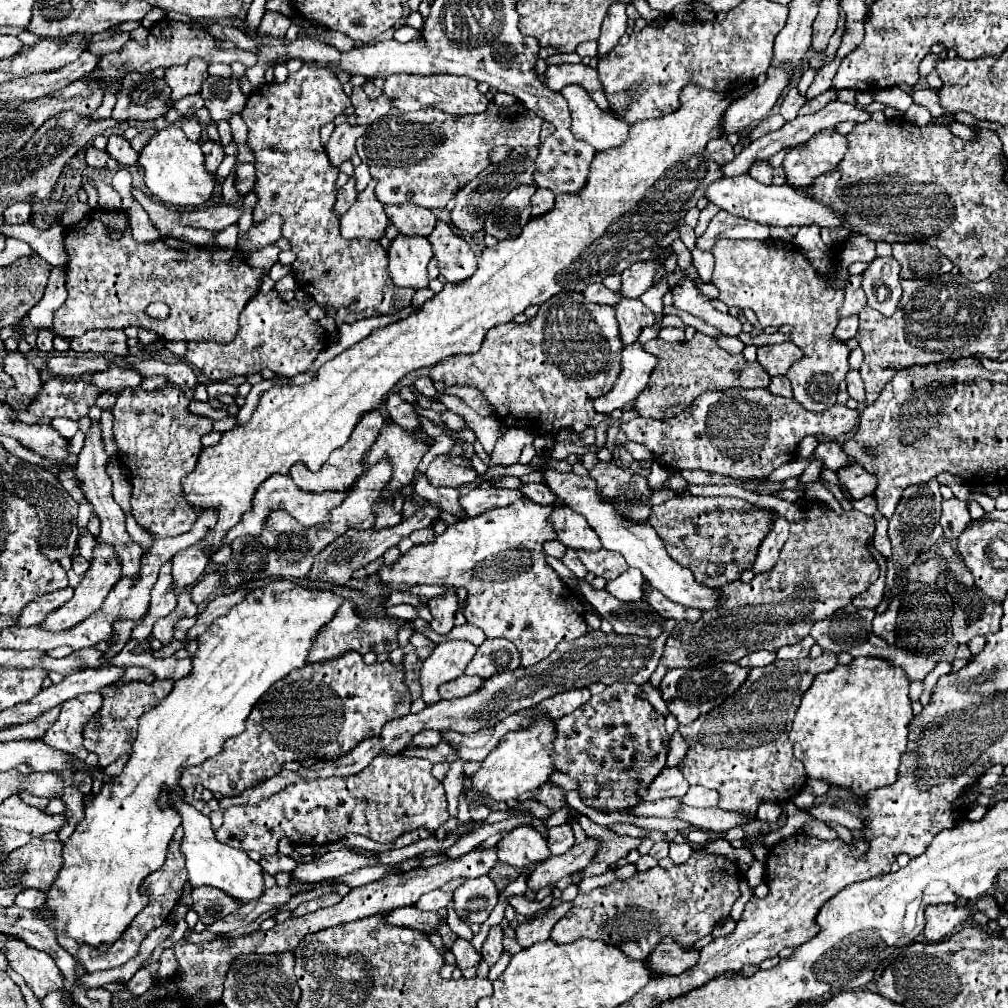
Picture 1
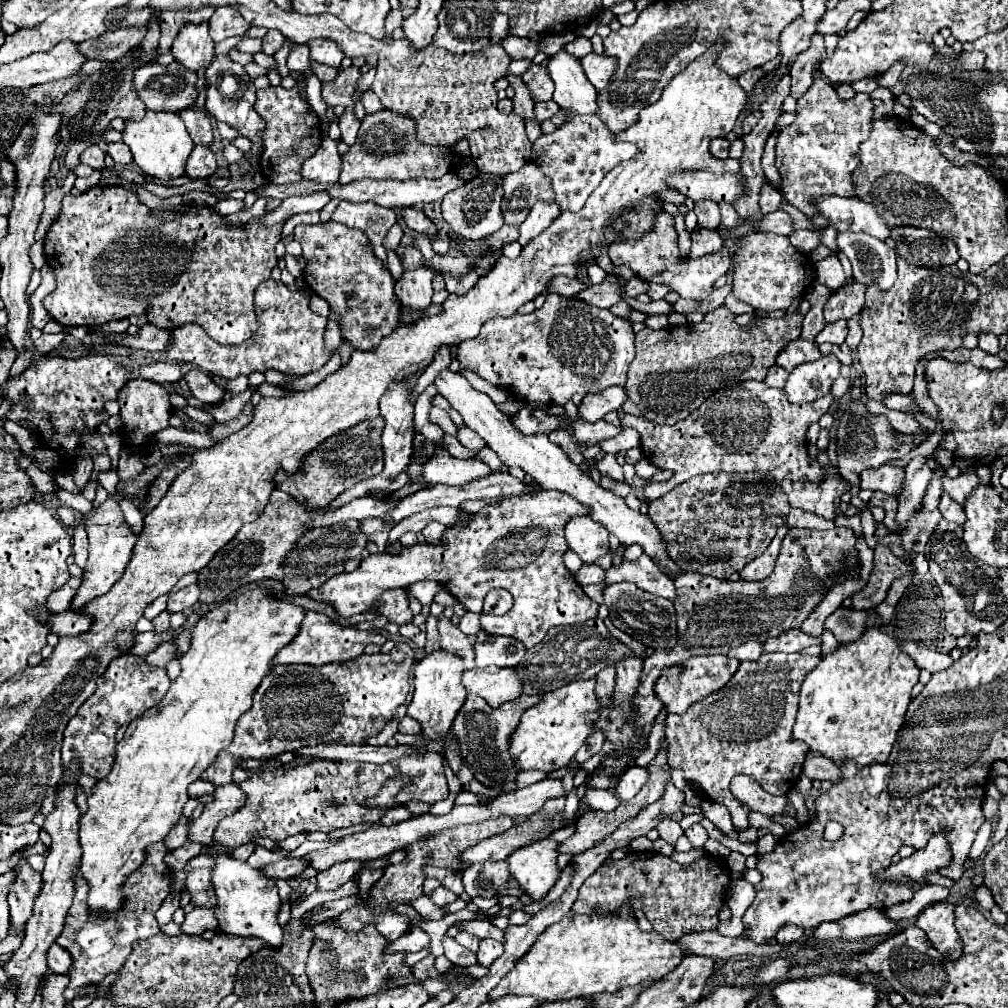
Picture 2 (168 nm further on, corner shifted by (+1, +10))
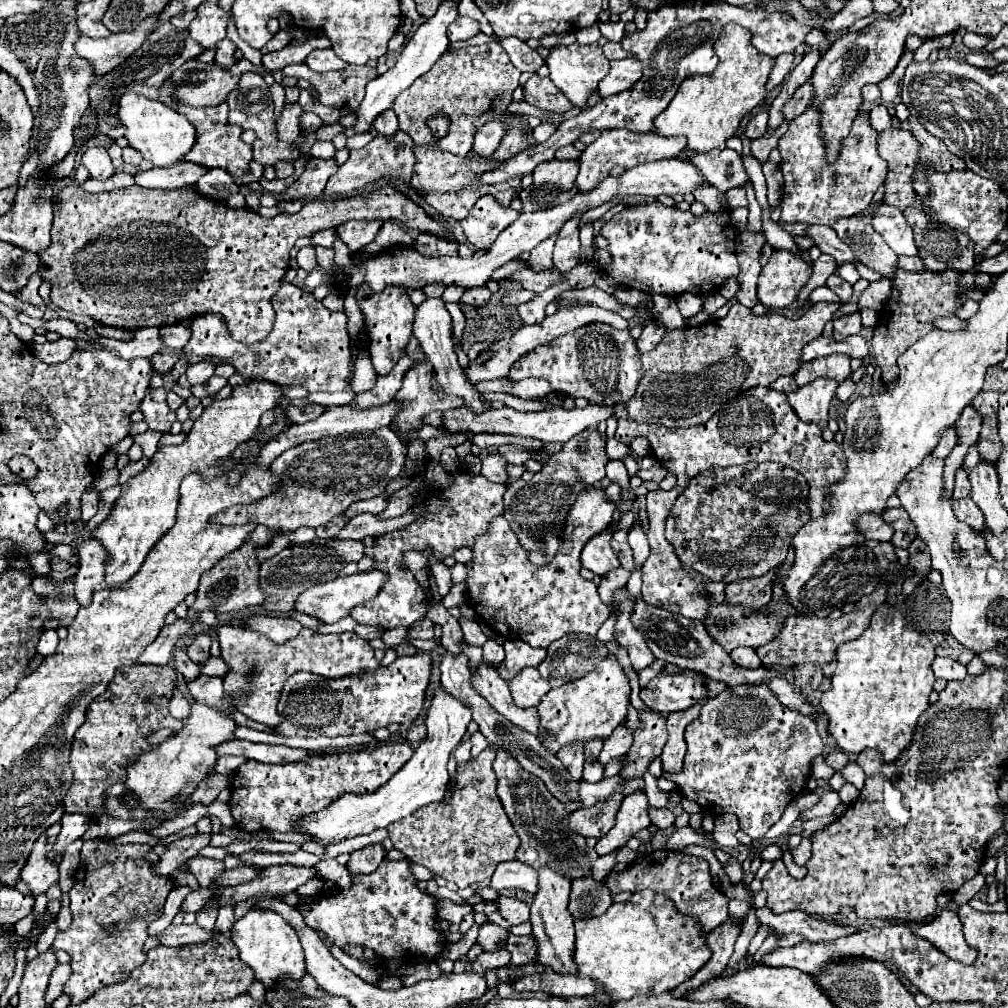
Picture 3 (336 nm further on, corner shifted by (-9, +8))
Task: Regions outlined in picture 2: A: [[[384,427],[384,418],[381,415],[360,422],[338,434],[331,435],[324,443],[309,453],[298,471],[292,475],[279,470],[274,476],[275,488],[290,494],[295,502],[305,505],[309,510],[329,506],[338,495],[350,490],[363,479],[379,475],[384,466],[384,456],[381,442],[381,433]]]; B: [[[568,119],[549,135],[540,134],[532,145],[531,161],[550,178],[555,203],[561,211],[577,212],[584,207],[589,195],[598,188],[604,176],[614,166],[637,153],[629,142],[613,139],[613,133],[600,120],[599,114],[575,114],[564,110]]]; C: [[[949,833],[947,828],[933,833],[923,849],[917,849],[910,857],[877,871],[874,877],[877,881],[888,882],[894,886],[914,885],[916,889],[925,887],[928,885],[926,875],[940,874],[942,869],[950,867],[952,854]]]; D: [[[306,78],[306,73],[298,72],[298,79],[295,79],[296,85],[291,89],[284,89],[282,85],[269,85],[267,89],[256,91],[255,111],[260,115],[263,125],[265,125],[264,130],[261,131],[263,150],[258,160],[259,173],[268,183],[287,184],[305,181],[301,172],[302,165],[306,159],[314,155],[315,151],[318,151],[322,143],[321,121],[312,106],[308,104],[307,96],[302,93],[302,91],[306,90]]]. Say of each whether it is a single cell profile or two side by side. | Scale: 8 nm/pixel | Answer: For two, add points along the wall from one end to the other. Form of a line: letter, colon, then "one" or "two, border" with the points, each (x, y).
A: one
B: one
C: one
D: one

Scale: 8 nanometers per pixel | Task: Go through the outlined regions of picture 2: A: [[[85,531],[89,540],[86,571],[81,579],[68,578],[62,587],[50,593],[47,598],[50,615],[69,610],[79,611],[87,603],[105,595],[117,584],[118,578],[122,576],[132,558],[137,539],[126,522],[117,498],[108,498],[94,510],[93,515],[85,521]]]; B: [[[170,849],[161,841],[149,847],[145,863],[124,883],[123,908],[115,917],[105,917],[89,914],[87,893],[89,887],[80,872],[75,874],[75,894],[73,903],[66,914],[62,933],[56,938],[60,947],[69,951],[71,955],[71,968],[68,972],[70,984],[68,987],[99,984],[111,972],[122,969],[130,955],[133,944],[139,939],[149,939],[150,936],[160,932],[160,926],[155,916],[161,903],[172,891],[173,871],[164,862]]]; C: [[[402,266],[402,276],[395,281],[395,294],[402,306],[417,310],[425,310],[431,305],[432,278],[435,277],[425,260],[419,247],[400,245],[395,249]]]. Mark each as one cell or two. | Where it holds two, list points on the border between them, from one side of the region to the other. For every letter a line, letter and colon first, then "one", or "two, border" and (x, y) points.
A: two, border (81, 579), (78, 588), (71, 598), (70, 609)
B: one
C: one

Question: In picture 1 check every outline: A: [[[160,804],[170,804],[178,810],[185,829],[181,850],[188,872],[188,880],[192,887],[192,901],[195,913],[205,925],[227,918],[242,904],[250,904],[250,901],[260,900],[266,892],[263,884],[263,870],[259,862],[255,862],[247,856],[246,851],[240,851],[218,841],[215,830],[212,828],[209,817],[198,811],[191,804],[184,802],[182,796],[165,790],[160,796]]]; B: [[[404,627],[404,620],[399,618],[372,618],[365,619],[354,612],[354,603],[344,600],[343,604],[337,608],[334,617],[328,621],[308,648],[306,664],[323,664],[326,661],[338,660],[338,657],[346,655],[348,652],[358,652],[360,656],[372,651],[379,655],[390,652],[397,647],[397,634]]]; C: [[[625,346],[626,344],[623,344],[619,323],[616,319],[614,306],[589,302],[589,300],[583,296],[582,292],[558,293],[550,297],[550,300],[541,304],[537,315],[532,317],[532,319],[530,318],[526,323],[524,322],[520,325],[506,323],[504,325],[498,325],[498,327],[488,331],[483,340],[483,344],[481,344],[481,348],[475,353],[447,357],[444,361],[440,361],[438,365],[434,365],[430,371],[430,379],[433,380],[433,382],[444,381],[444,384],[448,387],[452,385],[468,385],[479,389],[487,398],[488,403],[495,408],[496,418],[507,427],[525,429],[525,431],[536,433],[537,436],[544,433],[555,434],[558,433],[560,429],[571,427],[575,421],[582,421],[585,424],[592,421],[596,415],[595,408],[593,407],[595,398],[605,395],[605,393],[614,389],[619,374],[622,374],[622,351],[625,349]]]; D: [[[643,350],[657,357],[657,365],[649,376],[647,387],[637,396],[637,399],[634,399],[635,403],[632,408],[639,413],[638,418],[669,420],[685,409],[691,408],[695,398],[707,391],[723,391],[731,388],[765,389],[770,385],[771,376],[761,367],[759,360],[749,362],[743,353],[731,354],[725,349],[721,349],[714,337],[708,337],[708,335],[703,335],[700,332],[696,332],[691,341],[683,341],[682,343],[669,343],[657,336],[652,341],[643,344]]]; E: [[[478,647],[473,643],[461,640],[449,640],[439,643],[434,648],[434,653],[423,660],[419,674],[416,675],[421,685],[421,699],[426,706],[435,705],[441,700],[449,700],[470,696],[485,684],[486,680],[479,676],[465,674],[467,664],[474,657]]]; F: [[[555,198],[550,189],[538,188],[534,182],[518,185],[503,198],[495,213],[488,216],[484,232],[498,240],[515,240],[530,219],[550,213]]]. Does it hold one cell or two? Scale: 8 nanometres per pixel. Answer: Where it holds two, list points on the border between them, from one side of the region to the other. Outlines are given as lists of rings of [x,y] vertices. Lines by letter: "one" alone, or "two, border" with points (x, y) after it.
A: two, border (193, 889), (201, 885), (214, 886), (241, 904)
B: one
C: one
D: one
E: two, border (464, 674), (449, 680), (438, 690), (438, 694), (442, 699)
F: two, border (537, 187), (530, 201), (531, 218)

